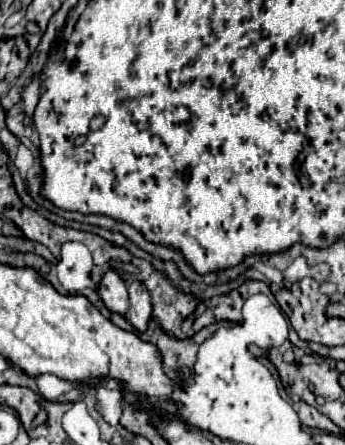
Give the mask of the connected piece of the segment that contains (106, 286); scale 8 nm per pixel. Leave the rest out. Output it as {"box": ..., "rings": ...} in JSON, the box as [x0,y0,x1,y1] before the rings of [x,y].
{"box":[99,271,129,315],"rings":[[[107,271],[105,277],[101,279],[99,285],[99,295],[105,303],[105,307],[113,313],[125,315],[129,309],[129,297],[127,297],[127,285],[125,281],[115,273],[115,271]]]}

